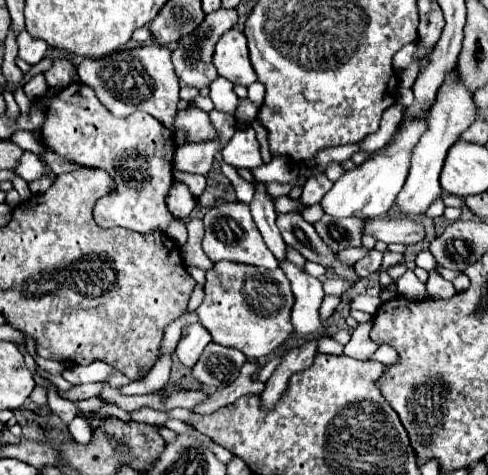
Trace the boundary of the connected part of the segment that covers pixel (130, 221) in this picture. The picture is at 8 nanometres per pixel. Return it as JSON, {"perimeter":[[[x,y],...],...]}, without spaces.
{"perimeter":[[[72,83],[52,99],[42,103],[44,109],[44,125],[42,125],[42,141],[48,149],[52,149],[62,159],[78,163],[82,167],[94,167],[106,171],[114,179],[114,187],[108,195],[96,201],[94,219],[100,227],[128,227],[136,233],[166,233],[168,225],[176,219],[166,203],[168,191],[172,187],[172,155],[176,149],[174,133],[168,131],[158,119],[144,111],[134,111],[130,117],[114,117],[94,95],[94,91],[84,83]]]}

